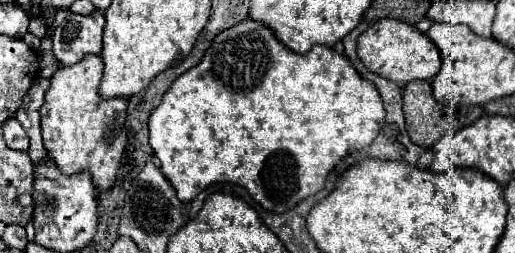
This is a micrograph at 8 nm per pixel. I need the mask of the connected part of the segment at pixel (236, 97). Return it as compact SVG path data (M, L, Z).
M246 19L246 21L238 23L238 25L222 31L220 35L216 35L216 39L212 41L210 49L202 57L202 61L194 69L190 69L184 75L180 75L170 85L170 89L166 91L162 103L152 111L148 129L150 129L150 145L154 149L154 155L160 161L160 171L174 185L176 195L178 195L178 199L182 203L192 201L202 189L210 187L212 183L236 183L240 187L246 187L246 191L254 197L254 201L260 203L266 211L284 213L284 211L290 211L292 207L296 207L296 203L300 203L300 199L306 199L306 197L322 191L328 173L334 169L334 165L340 159L344 159L352 151L366 149L376 139L376 135L380 133L384 117L386 117L386 111L384 111L380 93L376 91L376 87L370 81L362 79L354 71L352 63L344 55L340 55L334 49L324 47L324 45L314 45L308 53L296 55L290 49L286 49L280 41L276 41L276 37L272 35L272 31L268 27L260 25L258 21Z

